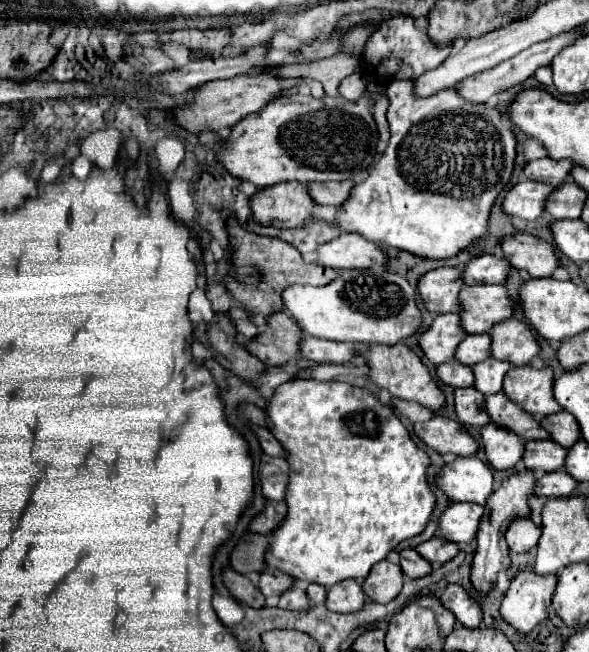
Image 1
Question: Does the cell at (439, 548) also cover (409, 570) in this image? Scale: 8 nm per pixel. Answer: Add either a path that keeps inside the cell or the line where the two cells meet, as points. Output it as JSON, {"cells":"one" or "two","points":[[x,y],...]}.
{"cells":"two","points":[[415,548],[415,550],[420,555],[422,555],[424,559],[427,559],[431,564],[434,565]]}

